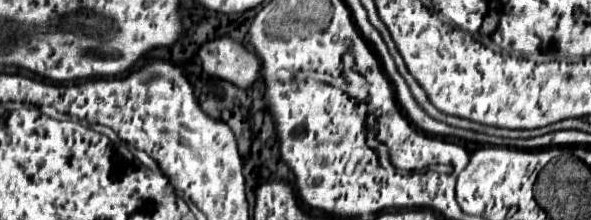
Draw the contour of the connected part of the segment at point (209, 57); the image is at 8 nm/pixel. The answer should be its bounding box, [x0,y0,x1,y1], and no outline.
[198,36,260,90]

